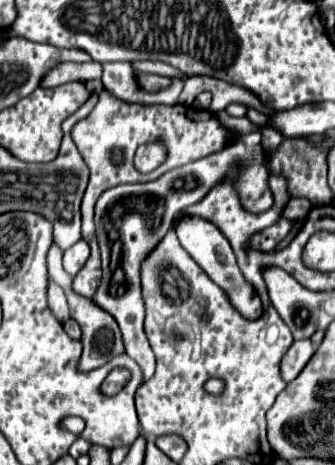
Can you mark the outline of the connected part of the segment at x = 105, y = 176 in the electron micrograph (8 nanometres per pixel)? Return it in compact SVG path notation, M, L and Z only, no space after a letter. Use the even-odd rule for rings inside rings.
M106 90L99 93L99 101L95 109L81 119L71 131L73 143L77 145L79 153L83 155L85 163L89 165L91 177L89 185L81 202L81 212L85 211L85 223L83 223L83 239L91 247L91 257L87 260L84 267L75 275L73 281L73 291L79 295L85 295L92 299L101 281L101 259L99 259L99 247L95 239L95 227L93 227L93 207L97 197L107 191L109 187L121 185L121 183L143 183L143 181L153 181L161 177L163 173L187 165L191 161L197 161L201 157L207 157L211 153L219 153L227 141L231 141L231 133L221 127L221 123L211 116L207 110L198 110L193 106L177 104L167 105L137 105L137 103L127 103L114 96ZM177 141L177 143L175 143ZM145 143L163 143L167 147L167 161L161 163L155 171L143 175L133 167L133 155L139 145ZM177 147L177 149L173 149ZM113 151L121 151L121 161L113 159Z

